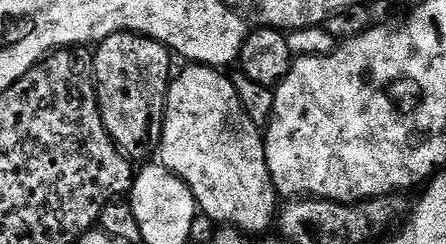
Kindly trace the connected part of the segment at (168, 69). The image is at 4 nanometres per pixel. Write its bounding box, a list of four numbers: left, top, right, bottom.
[92,34,173,159]

